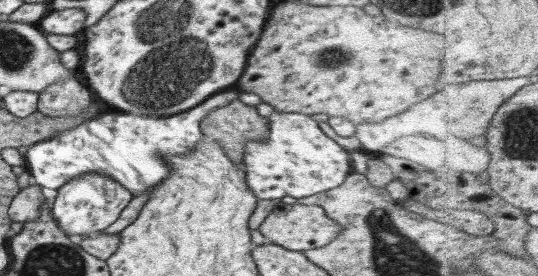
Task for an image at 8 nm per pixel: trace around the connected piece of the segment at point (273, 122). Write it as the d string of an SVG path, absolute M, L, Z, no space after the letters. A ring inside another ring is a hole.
M260 102L256 105L257 113L268 121L268 138L262 142L244 144L243 165L246 173L246 185L258 200L282 199L286 195L296 199L310 197L317 193L338 188L350 175L351 158L338 143L321 131L318 123L309 115L302 113L278 113L270 104Z

